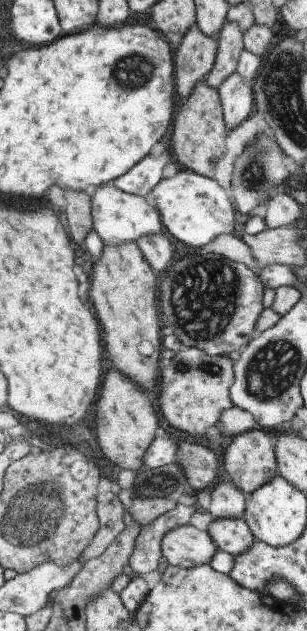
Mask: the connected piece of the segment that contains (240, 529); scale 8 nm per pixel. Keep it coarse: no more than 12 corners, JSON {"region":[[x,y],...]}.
{"region":[[242,517],[213,519],[207,533],[232,556],[254,539]]}

